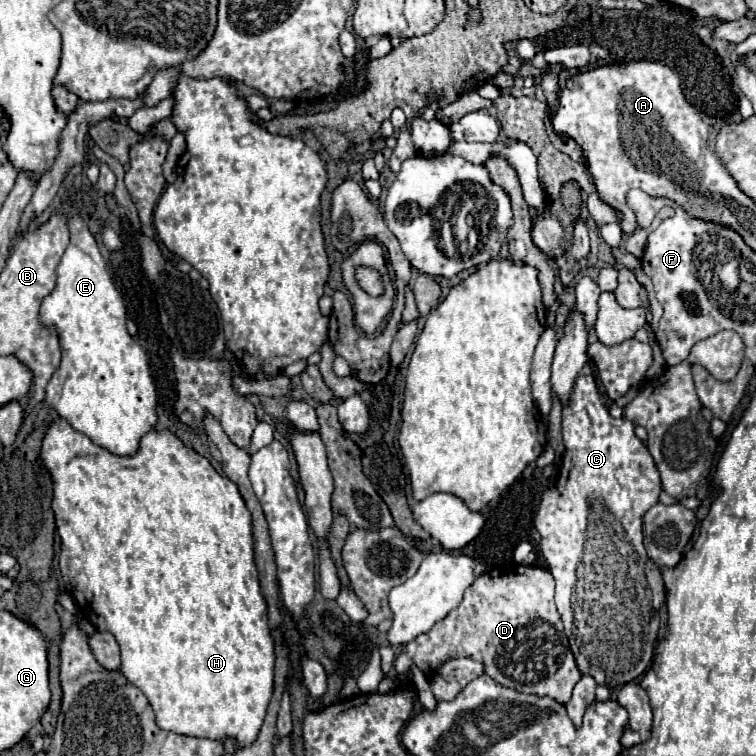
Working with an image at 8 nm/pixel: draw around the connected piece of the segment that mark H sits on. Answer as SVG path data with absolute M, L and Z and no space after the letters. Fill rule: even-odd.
M56 418L48 424L42 438L40 458L52 476L52 512L56 518L56 532L60 536L60 574L66 590L76 600L80 614L98 630L110 632L120 646L120 672L138 686L156 712L156 724L162 730L170 730L186 736L204 738L236 738L238 744L252 744L266 716L268 700L272 698L272 672L274 672L274 640L268 628L266 602L260 592L258 570L254 562L252 518L236 488L226 476L220 476L212 464L188 448L170 430L150 430L140 438L138 452L134 456L116 456L106 448L94 444L86 434L74 430L64 418Z

